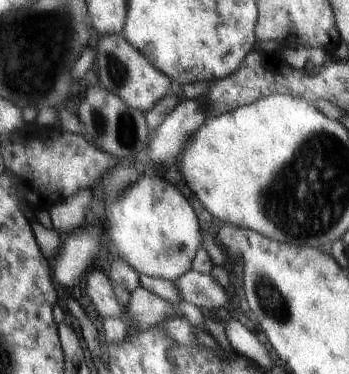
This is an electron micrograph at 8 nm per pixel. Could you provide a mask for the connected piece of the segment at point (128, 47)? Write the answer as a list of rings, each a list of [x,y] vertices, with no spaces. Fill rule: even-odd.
[[[125,33],[103,37],[98,45],[97,69],[102,82],[110,92],[118,94],[132,108],[142,109],[147,113],[157,106],[172,88],[172,77],[163,73],[151,60],[138,50]]]

